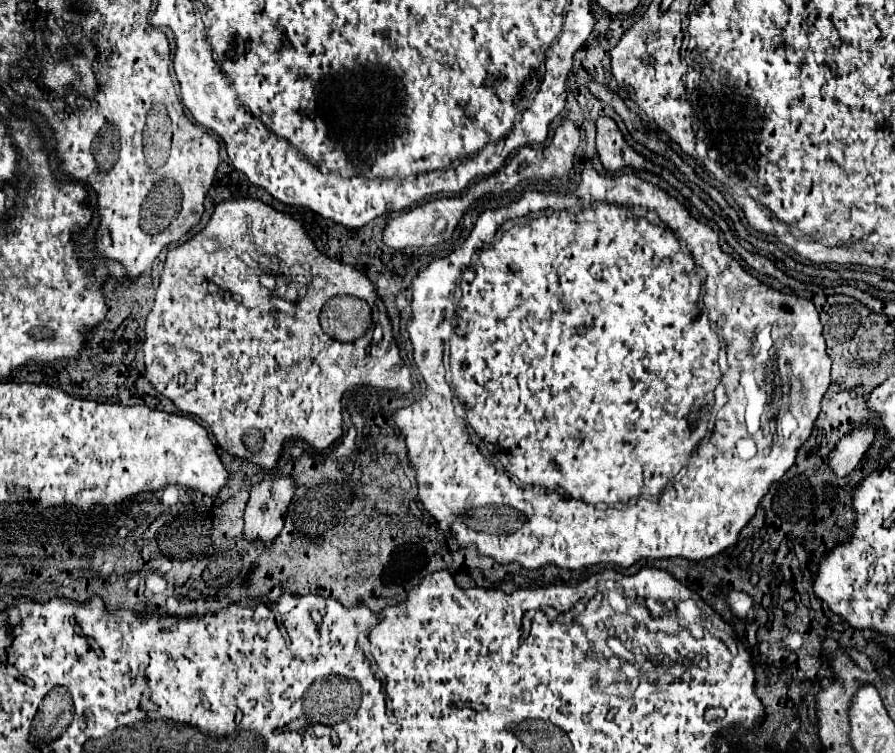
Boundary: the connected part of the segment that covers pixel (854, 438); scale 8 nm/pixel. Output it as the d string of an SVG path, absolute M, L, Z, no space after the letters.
M861 427L861 429L857 429L855 433L843 437L843 439L837 443L837 447L835 447L835 451L831 453L831 457L829 457L833 471L835 471L837 475L847 475L847 473L851 473L851 471L857 467L857 463L861 461L861 457L863 457L863 453L867 451L867 447L871 445L873 435L875 435L875 431L873 431L871 427Z

